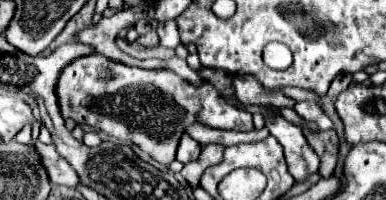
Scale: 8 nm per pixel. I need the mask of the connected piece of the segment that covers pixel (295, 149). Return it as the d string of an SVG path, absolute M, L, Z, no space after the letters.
M279 112L265 124L269 128L269 134L283 146L289 172L291 176L295 176L297 182L303 182L309 174L317 172L319 158L295 124L287 122L283 116L279 116Z

